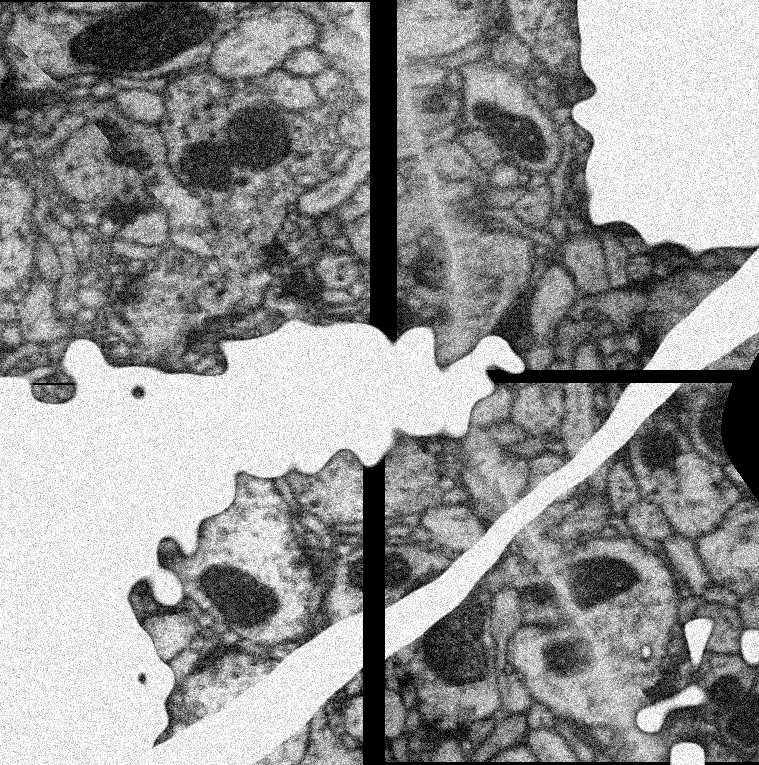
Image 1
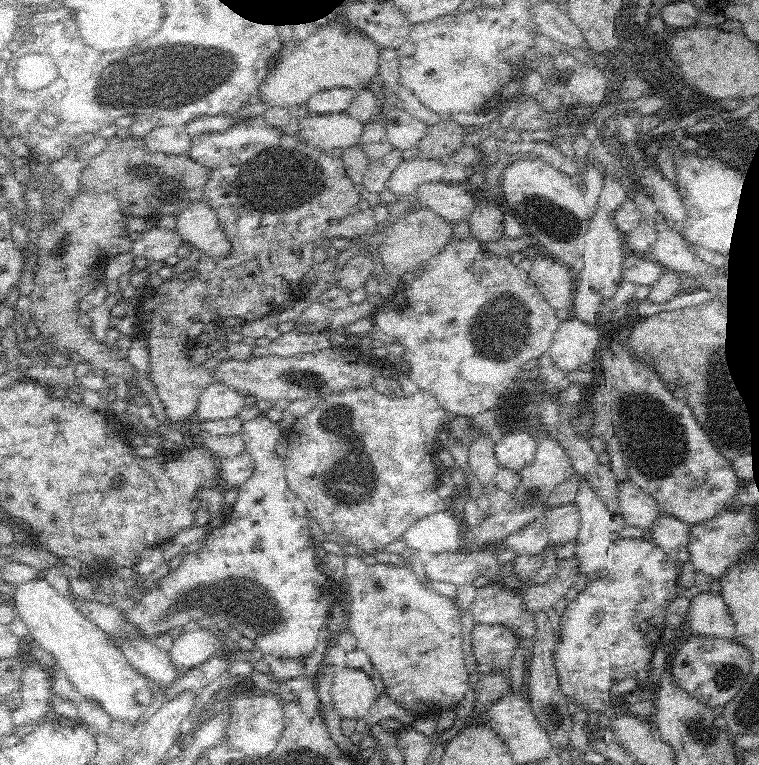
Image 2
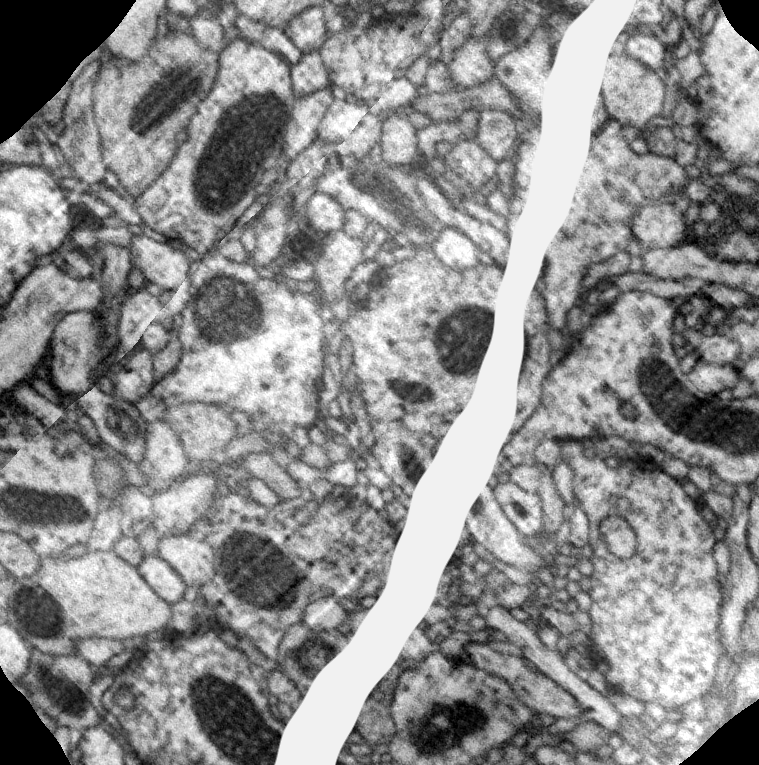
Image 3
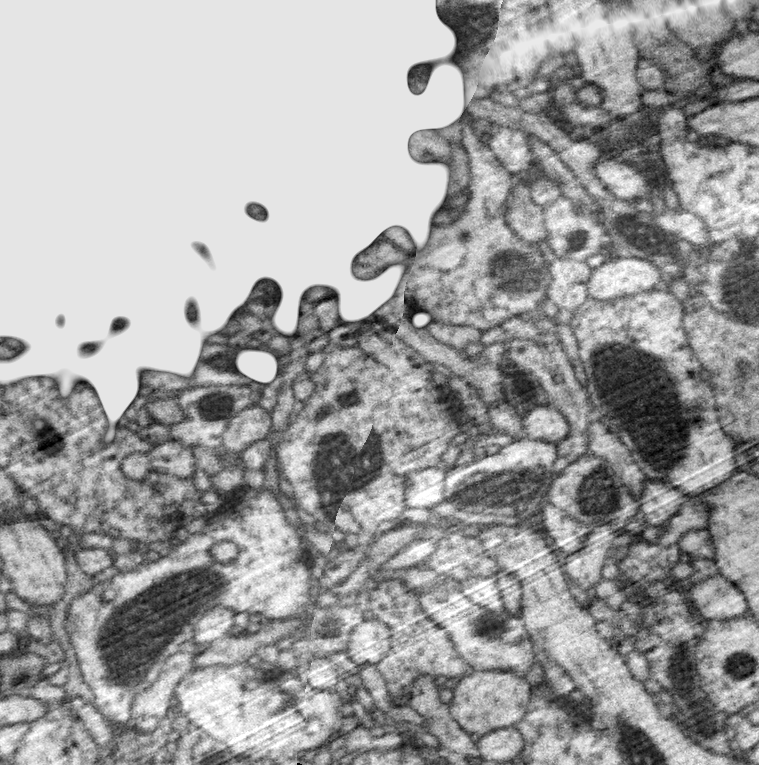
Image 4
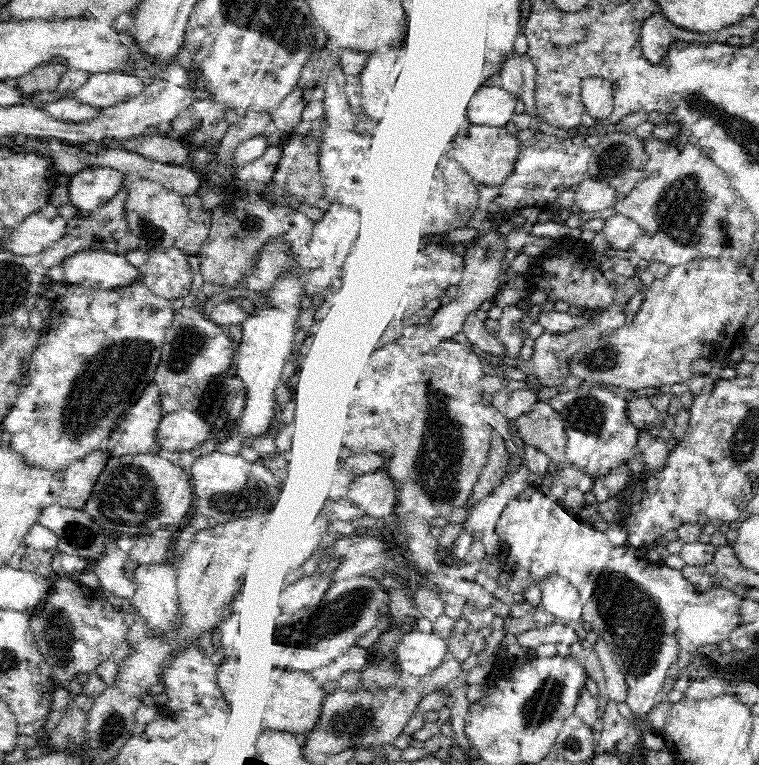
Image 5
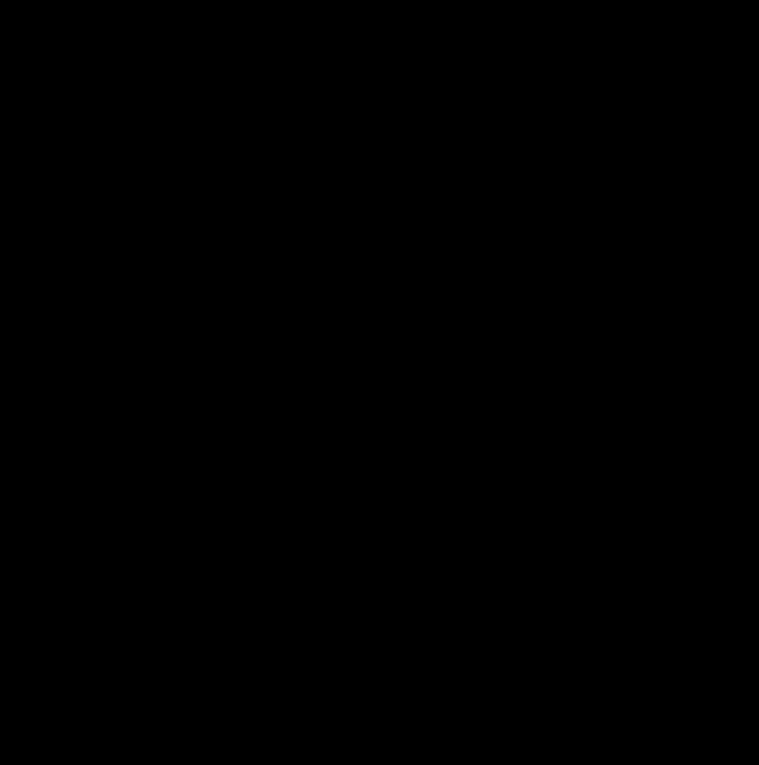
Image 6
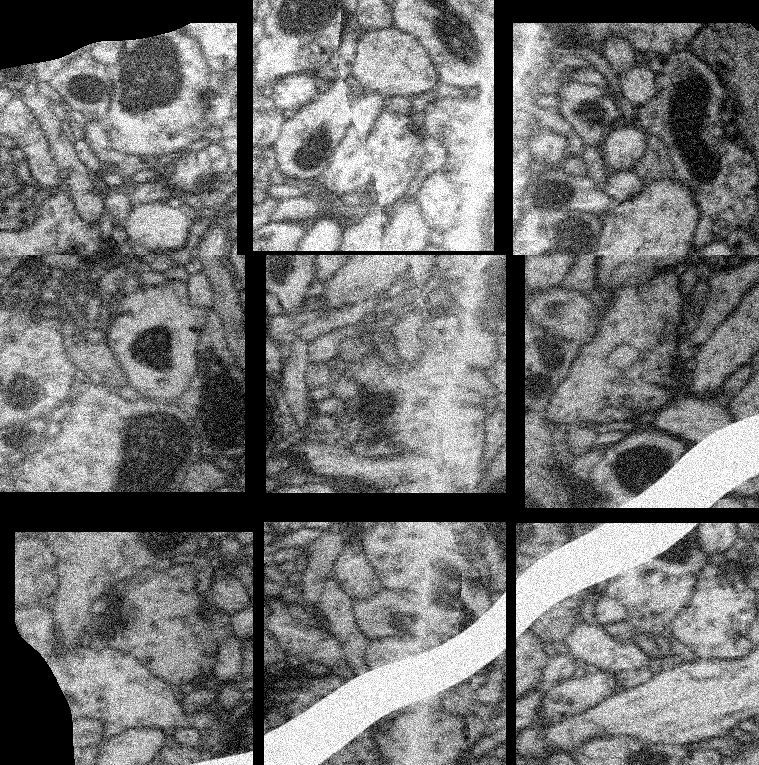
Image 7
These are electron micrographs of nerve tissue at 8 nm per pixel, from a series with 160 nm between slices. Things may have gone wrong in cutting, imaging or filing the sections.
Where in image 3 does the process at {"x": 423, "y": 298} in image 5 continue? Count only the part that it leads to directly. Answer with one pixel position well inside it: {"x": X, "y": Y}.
{"x": 252, "y": 342}

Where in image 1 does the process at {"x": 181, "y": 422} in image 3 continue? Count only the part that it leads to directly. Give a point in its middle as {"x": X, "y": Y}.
{"x": 401, "y": 222}

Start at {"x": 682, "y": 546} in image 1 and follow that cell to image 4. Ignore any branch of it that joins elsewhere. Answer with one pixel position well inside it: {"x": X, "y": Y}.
{"x": 659, "y": 500}

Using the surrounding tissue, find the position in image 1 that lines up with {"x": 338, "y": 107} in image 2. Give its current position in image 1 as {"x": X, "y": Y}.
{"x": 308, "y": 72}

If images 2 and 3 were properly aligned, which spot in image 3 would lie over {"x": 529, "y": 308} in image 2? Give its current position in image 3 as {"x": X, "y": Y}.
{"x": 205, "y": 292}

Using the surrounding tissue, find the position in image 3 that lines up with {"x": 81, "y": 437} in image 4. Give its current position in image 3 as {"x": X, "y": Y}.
{"x": 630, "y": 596}

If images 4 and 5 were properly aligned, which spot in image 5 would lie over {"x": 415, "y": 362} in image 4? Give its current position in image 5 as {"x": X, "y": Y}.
{"x": 368, "y": 375}

